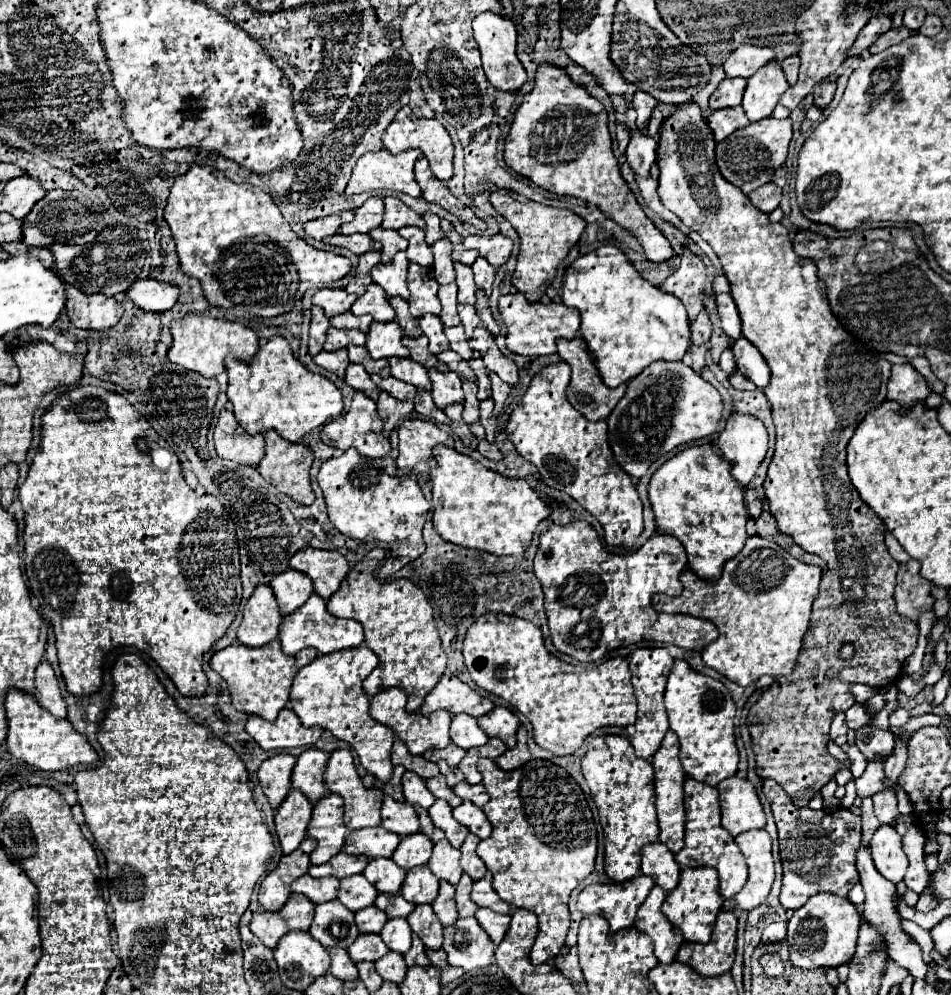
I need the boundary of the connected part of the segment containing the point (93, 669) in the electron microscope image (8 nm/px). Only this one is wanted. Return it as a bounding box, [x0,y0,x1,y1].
[20,387,242,697]

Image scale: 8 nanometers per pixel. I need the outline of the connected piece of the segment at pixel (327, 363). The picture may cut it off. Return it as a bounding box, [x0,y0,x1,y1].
[314,349,350,379]

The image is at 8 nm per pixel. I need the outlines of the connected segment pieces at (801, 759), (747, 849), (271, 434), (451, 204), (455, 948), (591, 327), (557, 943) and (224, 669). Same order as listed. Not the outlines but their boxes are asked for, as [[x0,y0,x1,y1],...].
[[658,103,918,807],[724,829,774,911],[258,429,314,505],[416,157,486,231],[442,917,496,971],[562,245,690,389],[478,759,596,965],[210,639,318,721]]

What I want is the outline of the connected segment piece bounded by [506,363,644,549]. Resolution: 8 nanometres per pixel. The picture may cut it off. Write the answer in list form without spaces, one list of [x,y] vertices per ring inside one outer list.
[[[566,363],[548,365],[534,375],[528,391],[508,419],[506,435],[514,443],[516,451],[528,463],[538,467],[548,487],[568,493],[600,521],[608,545],[632,549],[644,531],[642,501],[636,493],[636,485],[612,459],[606,421],[586,421],[576,409],[572,409],[566,399],[568,383],[570,367]]]

